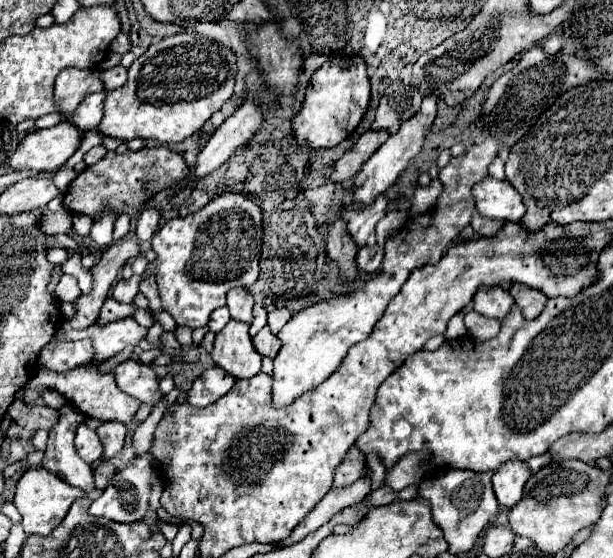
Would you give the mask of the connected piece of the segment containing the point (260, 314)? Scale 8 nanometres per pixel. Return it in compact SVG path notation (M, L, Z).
M255 305L255 307L253 307L253 317L255 317L255 319L253 319L253 323L251 323L249 333L251 333L251 335L257 335L257 331L267 325L267 311L265 311L261 305Z

